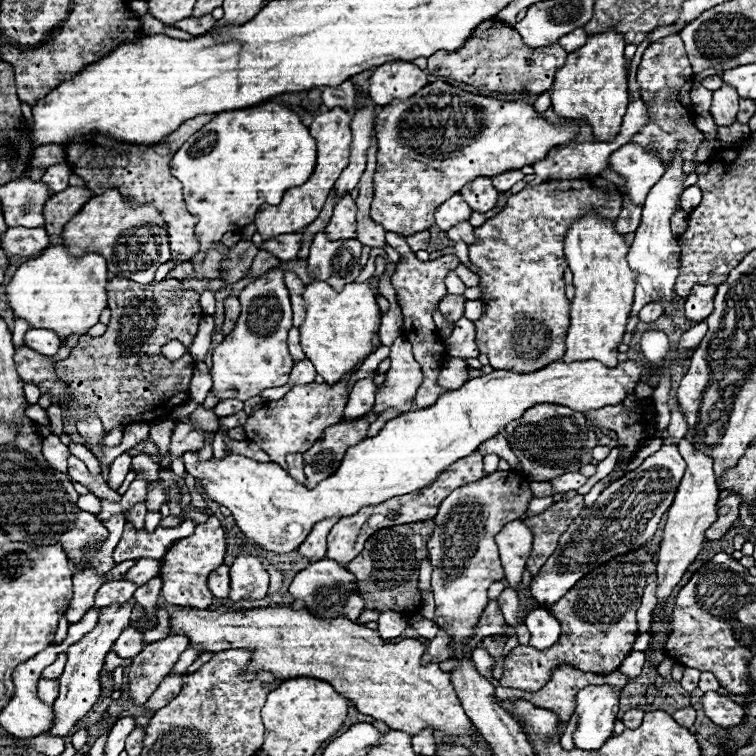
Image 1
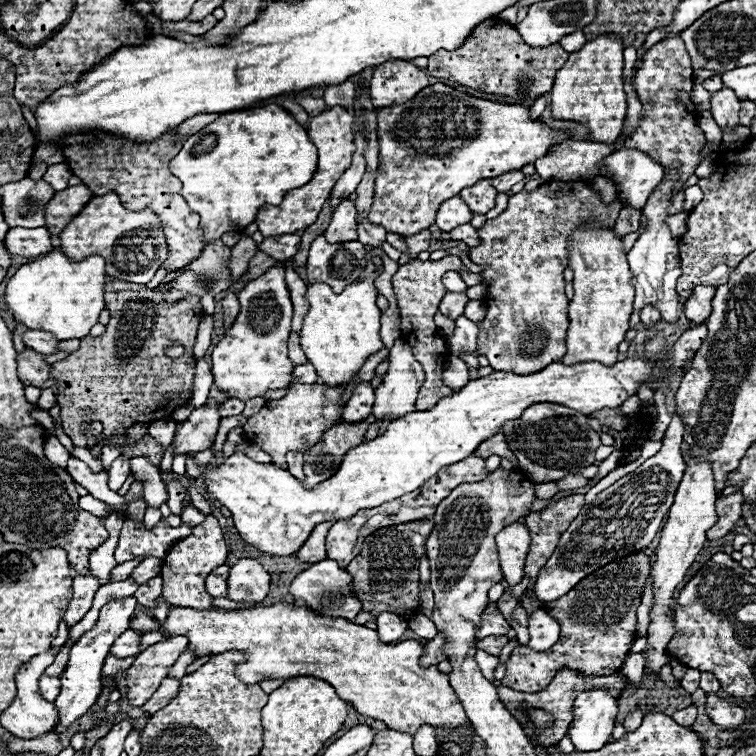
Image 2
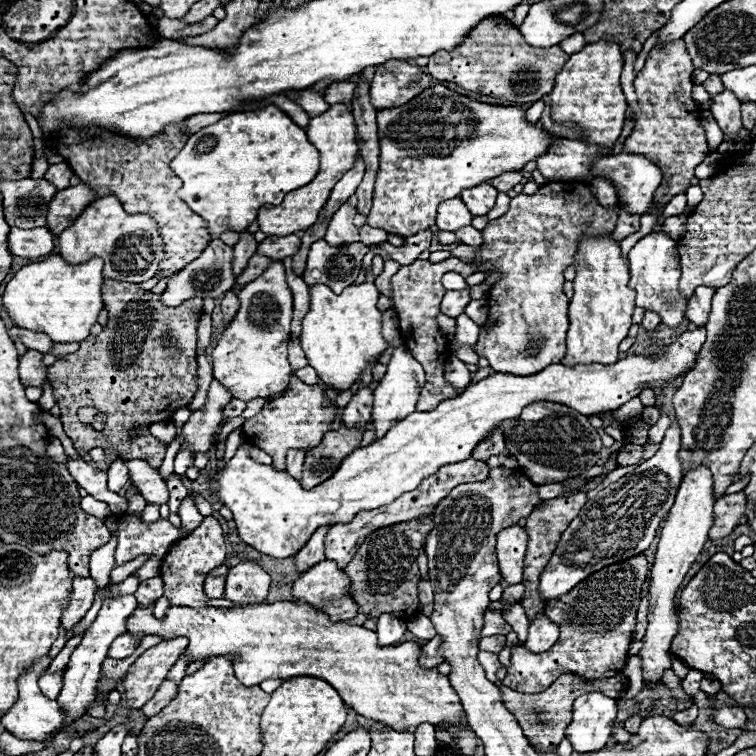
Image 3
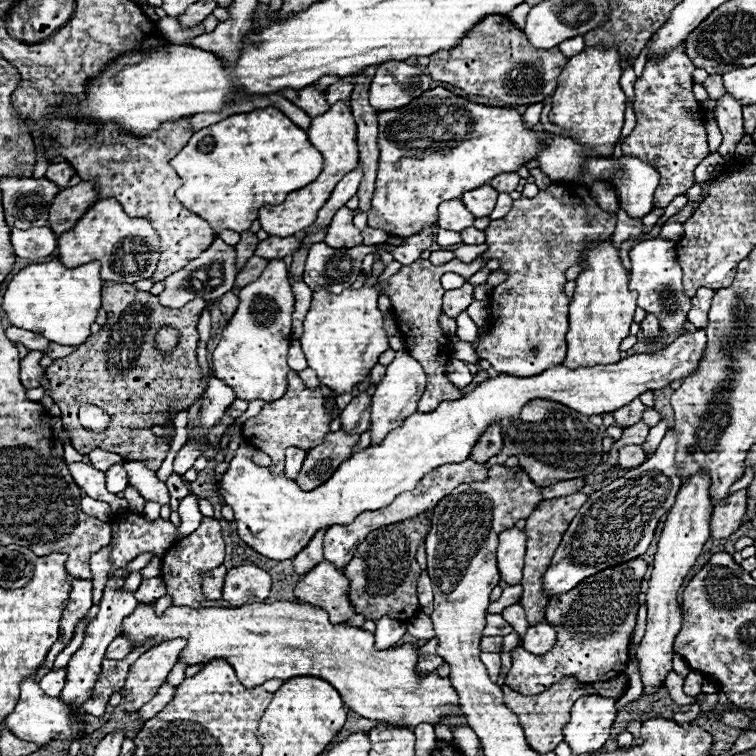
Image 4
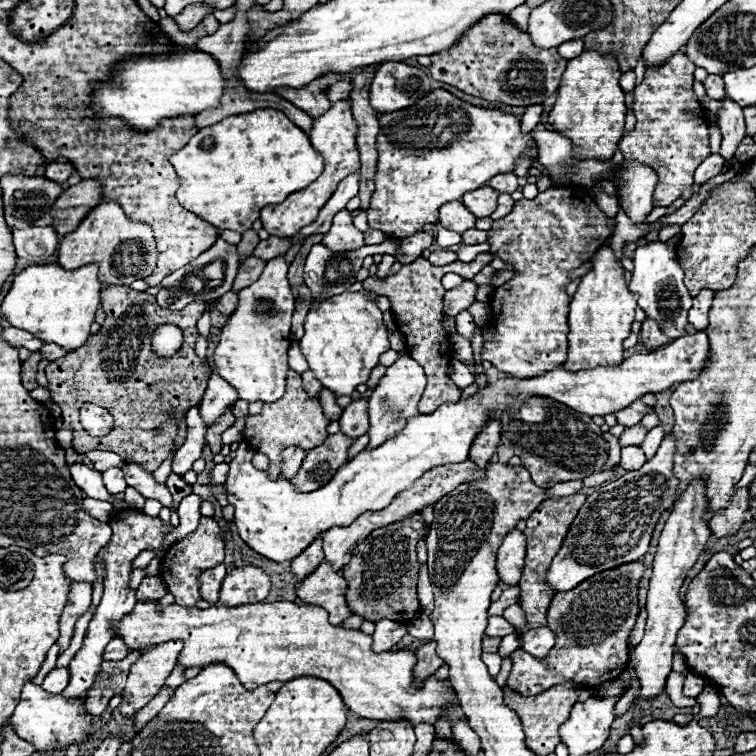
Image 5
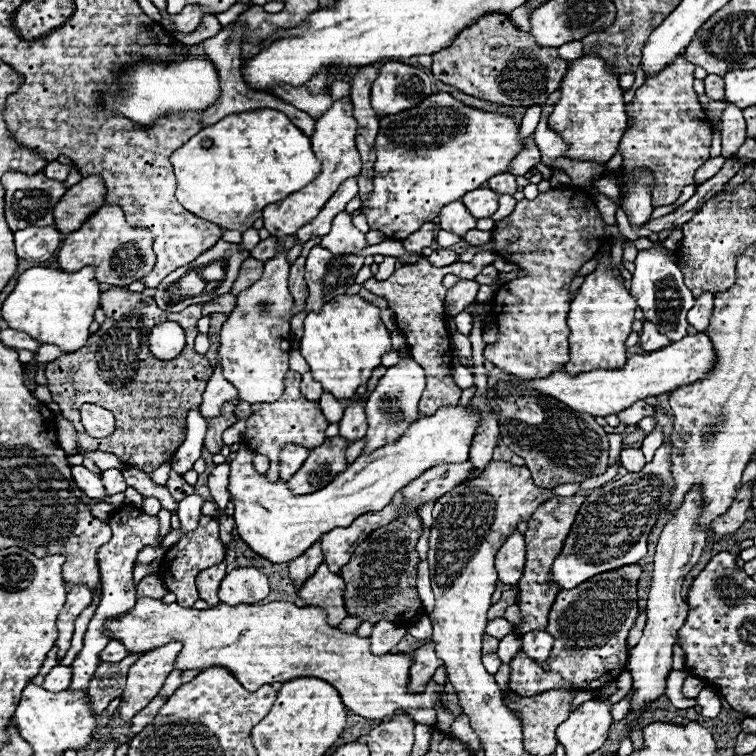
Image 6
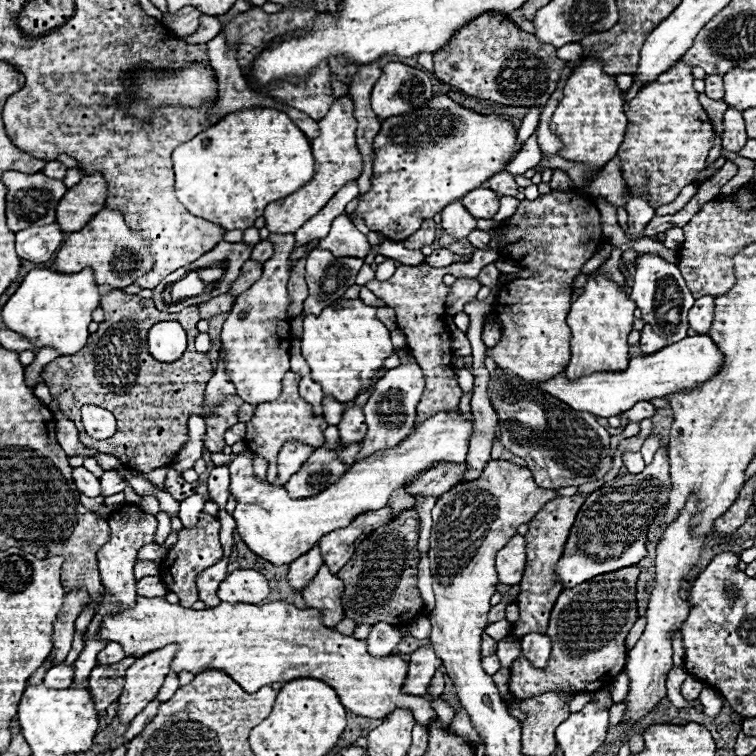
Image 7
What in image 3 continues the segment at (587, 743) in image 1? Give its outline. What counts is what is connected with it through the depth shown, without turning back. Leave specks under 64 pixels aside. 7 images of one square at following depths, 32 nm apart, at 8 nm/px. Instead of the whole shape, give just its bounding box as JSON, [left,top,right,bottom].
[566,692,616,752]

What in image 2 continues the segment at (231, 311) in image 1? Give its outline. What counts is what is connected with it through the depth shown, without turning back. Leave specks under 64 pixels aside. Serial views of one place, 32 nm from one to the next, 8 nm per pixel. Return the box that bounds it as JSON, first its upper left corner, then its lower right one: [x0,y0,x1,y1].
[222,292,240,330]

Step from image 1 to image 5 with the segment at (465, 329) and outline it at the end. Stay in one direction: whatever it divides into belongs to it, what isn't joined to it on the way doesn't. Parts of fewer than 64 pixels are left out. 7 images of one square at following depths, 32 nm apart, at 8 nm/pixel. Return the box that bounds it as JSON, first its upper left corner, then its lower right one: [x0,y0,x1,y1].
[456,310,476,338]

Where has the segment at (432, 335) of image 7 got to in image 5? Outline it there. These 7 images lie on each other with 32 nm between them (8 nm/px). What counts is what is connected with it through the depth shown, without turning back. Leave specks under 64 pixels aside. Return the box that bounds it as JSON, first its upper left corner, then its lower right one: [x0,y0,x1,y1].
[363,252,494,414]

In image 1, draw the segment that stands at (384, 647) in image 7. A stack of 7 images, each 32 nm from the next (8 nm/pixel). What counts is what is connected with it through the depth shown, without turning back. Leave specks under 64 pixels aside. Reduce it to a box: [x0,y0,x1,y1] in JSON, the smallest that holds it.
[378,610,408,640]

